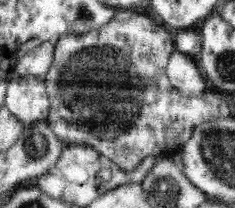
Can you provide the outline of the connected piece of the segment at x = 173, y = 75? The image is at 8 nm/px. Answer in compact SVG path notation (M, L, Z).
M175 49L170 54L169 61L166 73L176 89L188 91L187 95L201 95L207 91L204 89L204 77L196 66L194 57Z

